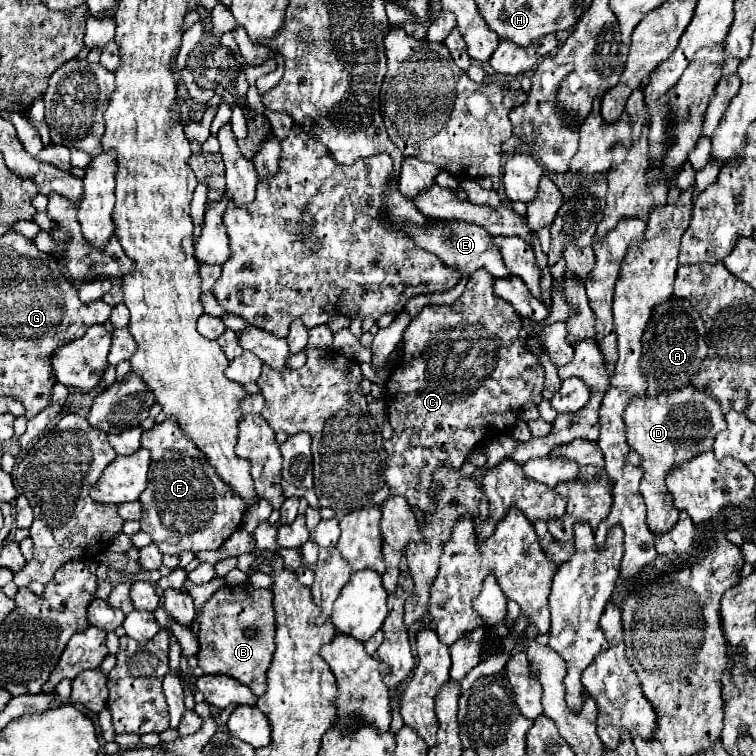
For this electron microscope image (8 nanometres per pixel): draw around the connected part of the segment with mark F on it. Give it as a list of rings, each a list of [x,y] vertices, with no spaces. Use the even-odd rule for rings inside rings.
[[[174,419],[158,423],[154,429],[144,431],[142,447],[150,451],[152,463],[148,471],[148,487],[140,495],[142,517],[140,529],[152,535],[160,553],[180,555],[182,551],[218,549],[242,525],[248,503],[226,487],[210,461],[194,441],[184,435]]]

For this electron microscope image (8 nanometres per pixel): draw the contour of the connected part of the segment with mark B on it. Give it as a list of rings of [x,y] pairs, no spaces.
[[[250,583],[226,585],[202,607],[200,619],[200,651],[198,665],[204,673],[222,673],[250,687],[256,697],[266,693],[266,671],[274,655],[276,619],[272,607],[272,591],[256,589]]]

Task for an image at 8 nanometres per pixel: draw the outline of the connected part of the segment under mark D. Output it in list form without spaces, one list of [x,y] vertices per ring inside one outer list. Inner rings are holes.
[[[686,385],[684,389],[660,393],[656,397],[634,397],[624,411],[624,423],[630,449],[642,455],[640,465],[644,469],[644,477],[640,481],[640,493],[646,505],[647,523],[652,533],[664,533],[679,517],[670,493],[666,491],[664,477],[674,465],[690,461],[692,457],[712,449],[716,433],[726,427],[722,409],[704,391]]]

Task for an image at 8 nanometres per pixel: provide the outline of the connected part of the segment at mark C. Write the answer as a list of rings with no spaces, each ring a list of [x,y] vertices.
[[[484,269],[474,271],[466,291],[452,305],[424,307],[408,325],[404,333],[404,355],[386,383],[388,421],[394,435],[382,445],[388,455],[384,477],[390,485],[391,495],[404,495],[412,507],[416,505],[424,513],[432,507],[428,493],[432,473],[440,465],[448,465],[452,469],[462,467],[466,455],[476,447],[476,443],[502,435],[514,425],[518,411],[526,403],[534,401],[538,405],[542,401],[544,369],[540,367],[538,357],[518,343],[522,317],[514,307],[510,307],[510,303],[494,295],[492,283],[494,277]]]

